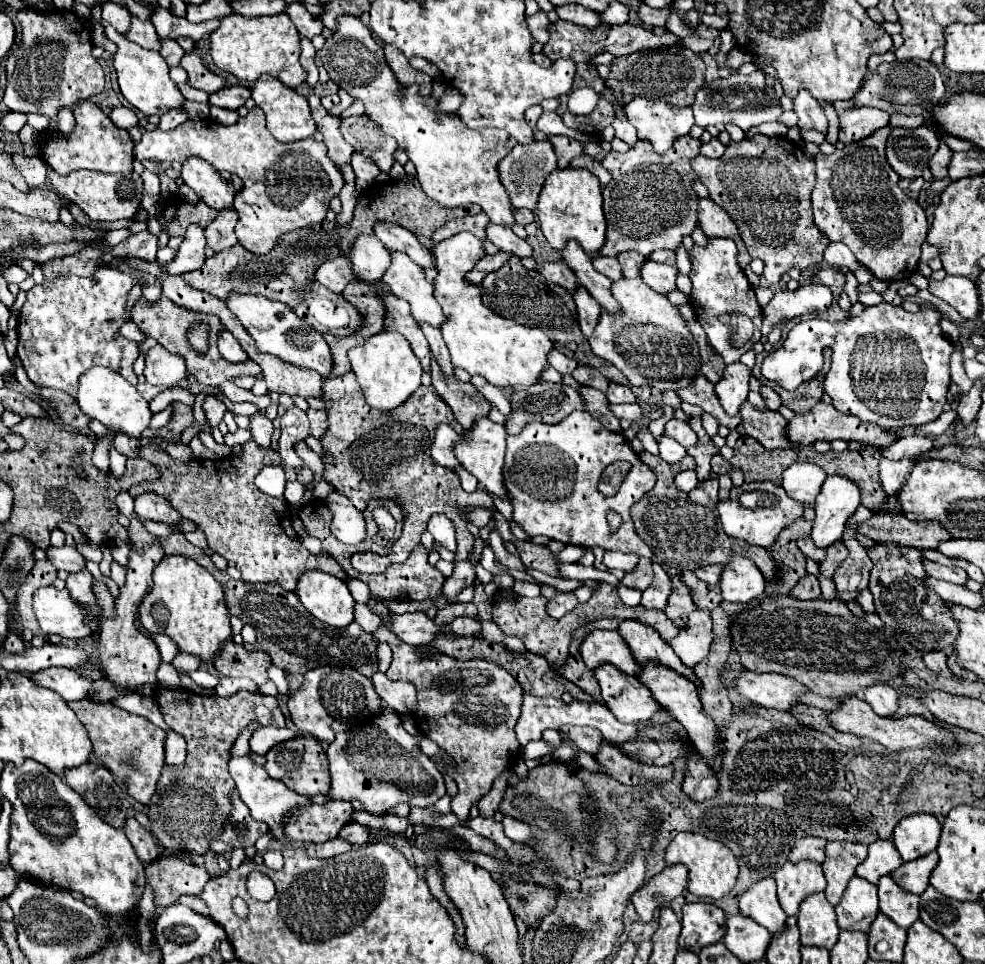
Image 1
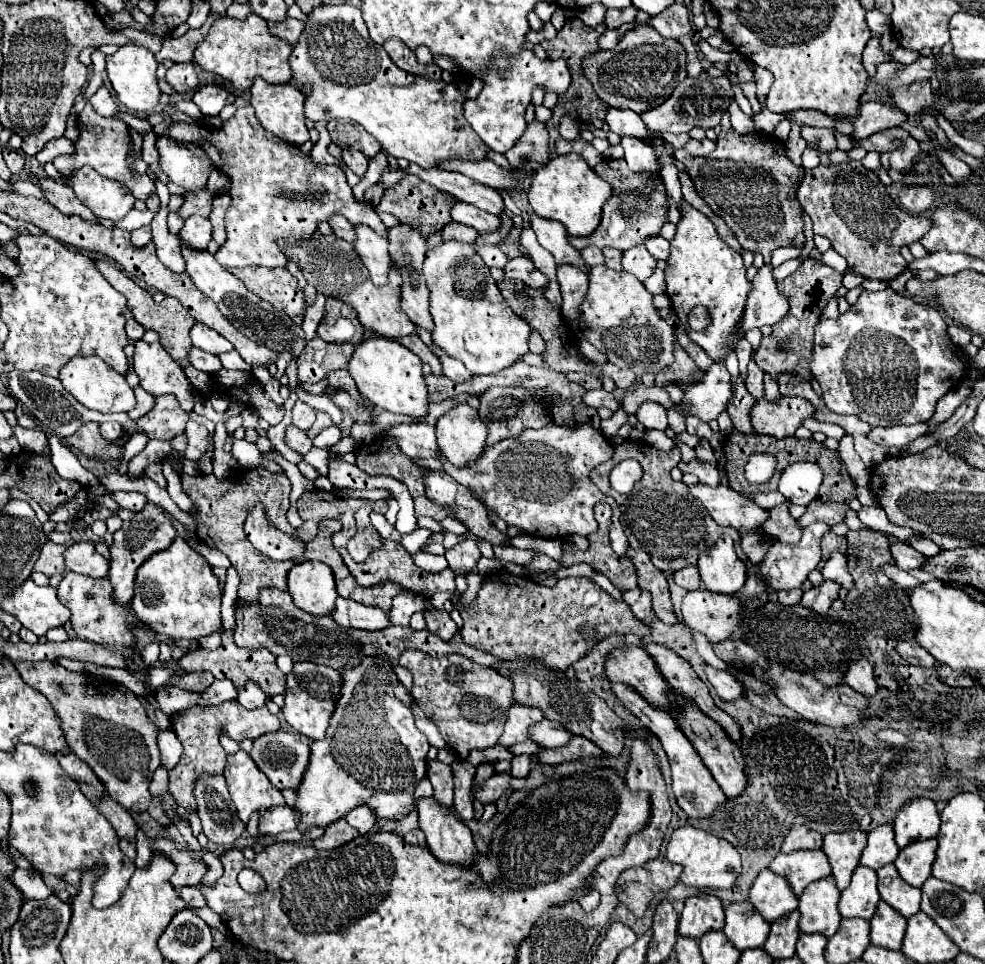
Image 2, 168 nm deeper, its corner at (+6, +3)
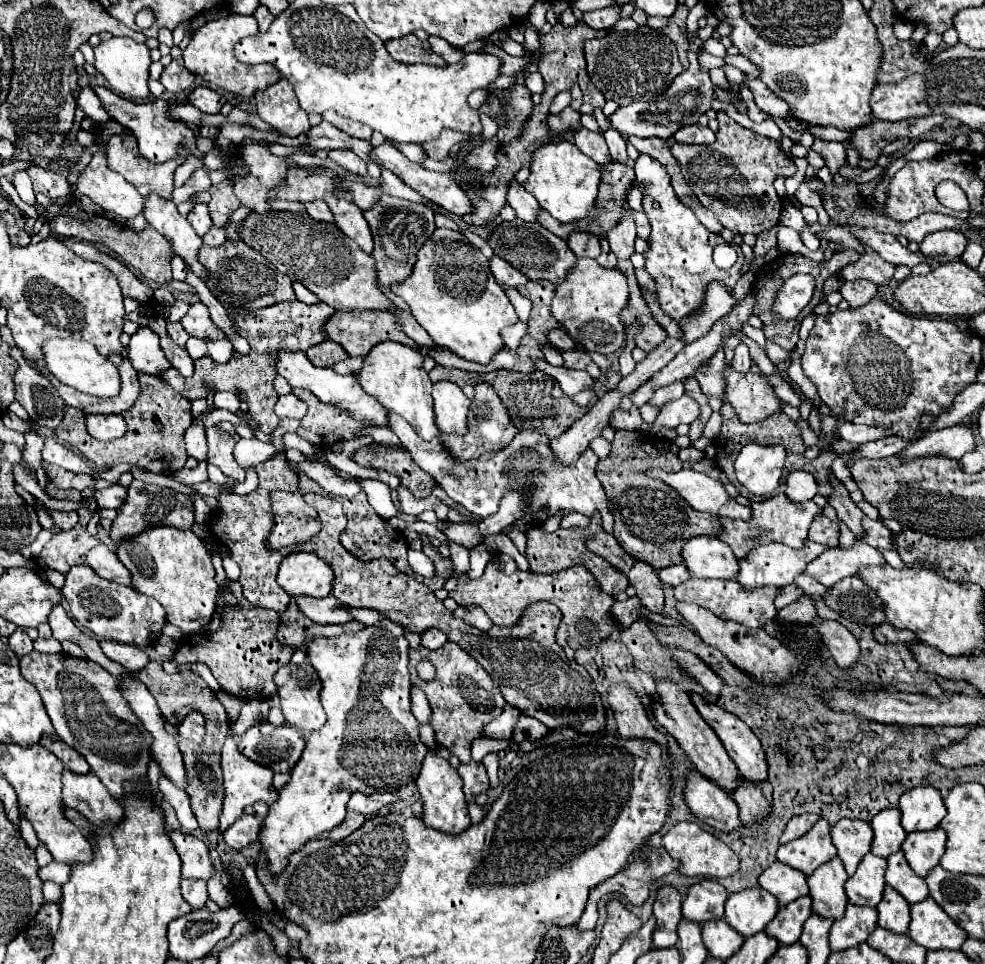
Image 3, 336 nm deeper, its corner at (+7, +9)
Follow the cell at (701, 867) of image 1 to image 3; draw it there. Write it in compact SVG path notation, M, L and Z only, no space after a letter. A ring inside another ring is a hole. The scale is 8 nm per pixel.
M680 821L676 823L664 837L664 847L666 851L680 861L680 873L688 875L688 877L730 877L738 871L740 867L740 857L726 845L722 843L718 837L714 837L712 833L704 831L702 827L698 827L696 823L688 823L688 821Z

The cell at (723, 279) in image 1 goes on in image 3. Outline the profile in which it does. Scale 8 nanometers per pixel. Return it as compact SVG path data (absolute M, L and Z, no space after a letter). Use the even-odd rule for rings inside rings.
M640 153L640 157L636 159L634 171L636 171L636 181L650 185L646 189L644 201L642 201L644 211L652 225L652 235L648 241L650 251L644 255L646 271L656 281L658 303L664 309L664 313L668 313L674 321L680 321L680 319L692 315L700 307L700 301L704 301L704 289L712 281L724 281L724 287L728 289L728 293L732 293L734 285L738 283L738 279L742 275L744 255L739 245L731 243L738 253L738 261L730 269L718 269L712 261L712 251L718 243L726 243L726 239L722 235L714 235L704 225L700 225L698 217L692 213L692 209L688 209L684 203L680 203L680 199L676 197L676 193L672 189L672 179L668 177L668 171L664 171L664 167L656 159L652 159L644 153Z

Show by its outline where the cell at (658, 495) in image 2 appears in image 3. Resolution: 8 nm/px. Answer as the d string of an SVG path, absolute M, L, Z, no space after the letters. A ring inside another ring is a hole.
M616 431L612 449L606 459L598 461L596 477L602 483L608 505L614 515L614 537L632 557L650 563L656 569L682 563L680 549L684 541L696 535L714 535L720 531L720 519L712 513L692 509L670 485L646 475L652 469L652 453L656 465L666 467L668 459L678 459L678 447L672 441L644 431Z

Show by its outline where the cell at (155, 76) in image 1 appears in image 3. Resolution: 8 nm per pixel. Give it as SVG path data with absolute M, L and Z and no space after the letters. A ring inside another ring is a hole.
M112 37L108 41L102 41L96 49L96 63L94 67L108 79L110 87L132 101L144 101L150 97L150 89L148 89L148 67L152 63L150 59L150 49L144 43L136 43L130 37Z

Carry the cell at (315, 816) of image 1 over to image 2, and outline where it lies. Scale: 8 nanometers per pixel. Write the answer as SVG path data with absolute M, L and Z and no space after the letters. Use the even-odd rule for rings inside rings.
M273 807L261 813L259 817L259 835L275 835L281 831L289 831L297 827L299 815L291 807Z

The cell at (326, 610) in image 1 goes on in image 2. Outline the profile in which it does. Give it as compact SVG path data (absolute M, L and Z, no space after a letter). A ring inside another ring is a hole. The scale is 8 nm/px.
M319 561L297 563L287 573L289 593L295 605L311 615L327 615L337 599L331 569Z

